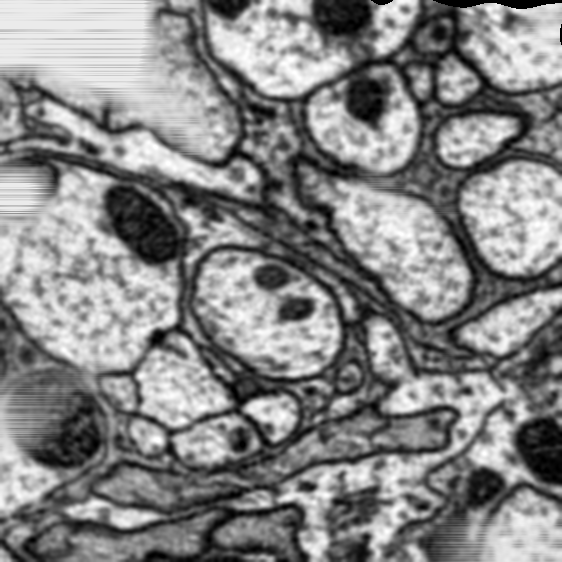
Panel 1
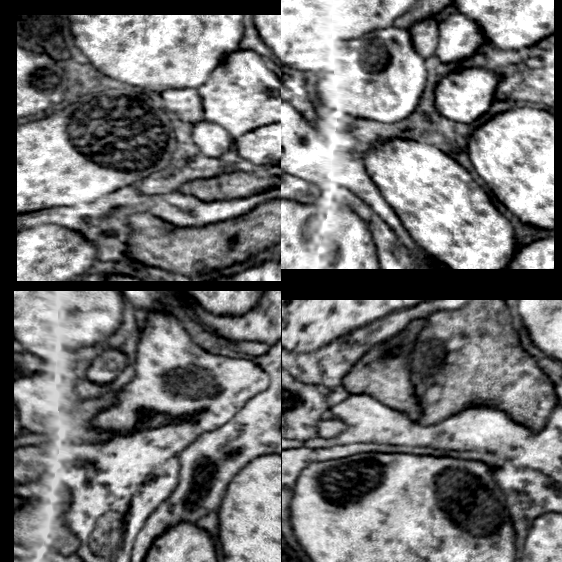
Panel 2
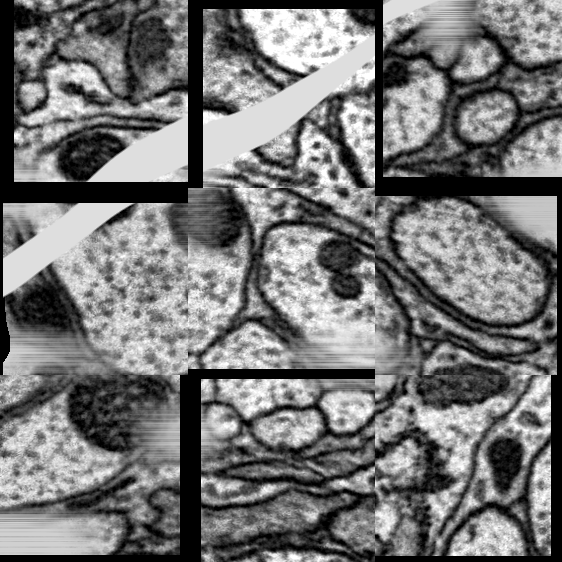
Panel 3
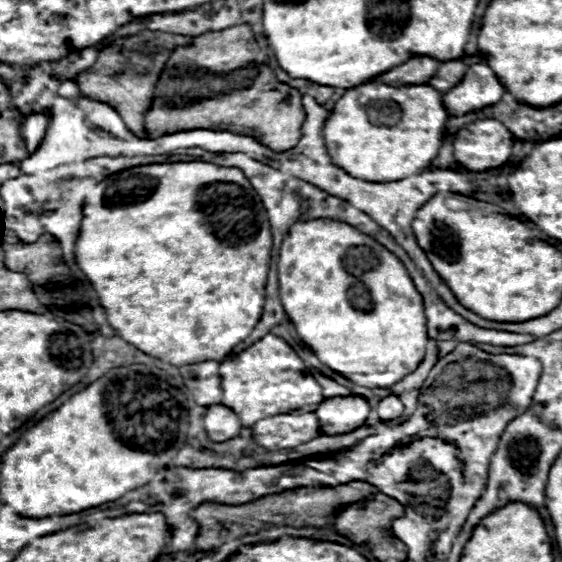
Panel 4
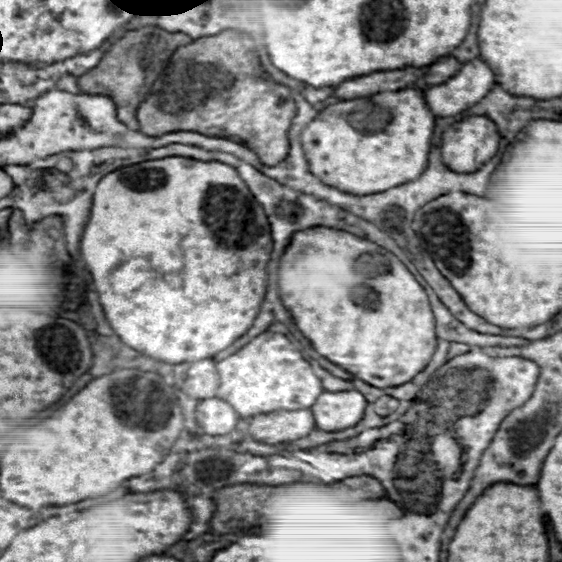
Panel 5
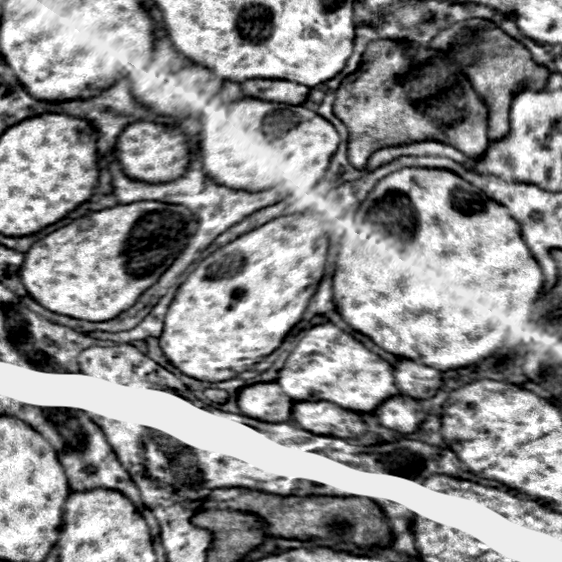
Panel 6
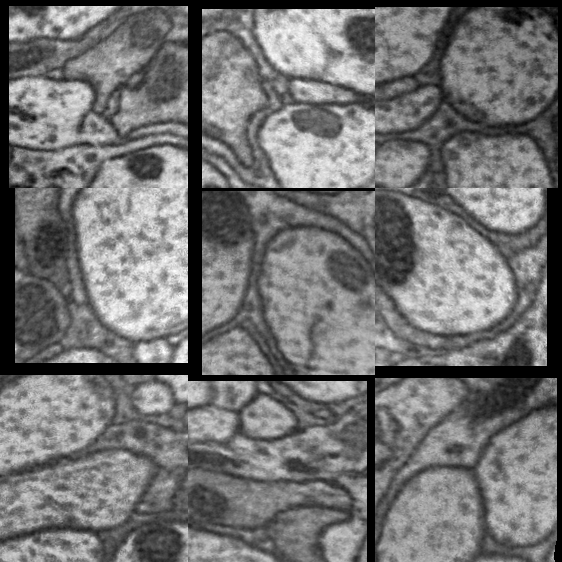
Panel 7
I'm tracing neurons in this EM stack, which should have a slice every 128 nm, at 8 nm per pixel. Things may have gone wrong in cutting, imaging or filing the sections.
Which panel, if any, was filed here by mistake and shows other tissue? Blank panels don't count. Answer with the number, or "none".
none

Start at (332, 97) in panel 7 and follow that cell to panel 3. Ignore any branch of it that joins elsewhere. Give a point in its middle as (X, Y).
(419, 43)

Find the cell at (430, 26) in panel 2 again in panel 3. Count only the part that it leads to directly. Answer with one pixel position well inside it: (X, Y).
(445, 53)

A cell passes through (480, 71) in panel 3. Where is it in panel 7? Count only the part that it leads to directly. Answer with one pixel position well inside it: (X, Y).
(399, 115)

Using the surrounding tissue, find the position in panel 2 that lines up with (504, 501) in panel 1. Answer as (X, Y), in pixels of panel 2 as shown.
(251, 476)

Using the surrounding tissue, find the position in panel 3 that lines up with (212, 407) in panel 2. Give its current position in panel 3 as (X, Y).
(501, 397)

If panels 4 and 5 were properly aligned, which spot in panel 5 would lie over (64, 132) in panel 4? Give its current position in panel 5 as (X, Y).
(66, 123)

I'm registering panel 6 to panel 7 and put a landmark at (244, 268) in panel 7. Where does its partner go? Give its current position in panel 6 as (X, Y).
(333, 262)

